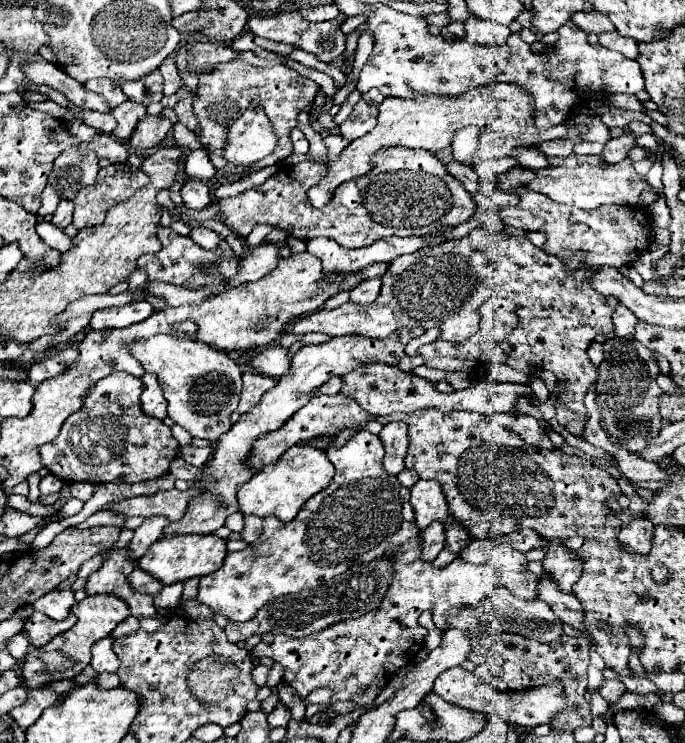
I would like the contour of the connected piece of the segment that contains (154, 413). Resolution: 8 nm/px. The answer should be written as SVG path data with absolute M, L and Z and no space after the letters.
M146 373L142 377L144 381L144 393L142 393L142 411L150 417L158 417L158 419L164 419L168 413L166 413L166 399L160 391L160 385L158 385L158 377L152 375L152 373Z

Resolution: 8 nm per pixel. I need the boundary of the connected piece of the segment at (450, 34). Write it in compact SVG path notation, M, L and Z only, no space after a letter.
M456 21L444 26L441 35L446 39L462 39L465 36L464 23Z

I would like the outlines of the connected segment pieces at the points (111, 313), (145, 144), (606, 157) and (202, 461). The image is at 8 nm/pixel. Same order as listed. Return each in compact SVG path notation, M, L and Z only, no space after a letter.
M148 301L130 303L128 307L118 307L118 309L104 309L92 317L90 329L96 329L96 331L122 329L148 319L152 313L156 313L156 309Z
M146 115L144 119L140 119L140 123L130 139L130 145L134 149L152 149L166 137L170 127L172 127L170 121L162 119L162 115L158 115L158 117Z
M624 133L616 139L610 139L606 145L604 145L604 151L602 151L602 161L604 163L620 163L628 157L628 151L636 145L636 139L632 133Z
M186 445L186 447L180 447L178 449L178 455L188 461L190 465L196 465L196 467L204 467L212 455L212 447L194 447L194 445Z

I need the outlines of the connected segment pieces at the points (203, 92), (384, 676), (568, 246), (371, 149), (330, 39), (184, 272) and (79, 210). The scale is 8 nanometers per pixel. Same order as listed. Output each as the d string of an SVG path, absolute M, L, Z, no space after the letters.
M240 59L230 61L230 63L222 63L214 69L214 73L210 75L198 75L200 85L198 91L194 95L192 101L192 113L196 115L198 123L200 123L200 135L198 139L210 149L210 161L218 173L222 175L231 175L235 173L244 173L247 168L242 165L230 166L228 161L224 159L222 147L226 145L226 133L228 127L232 125L232 117L240 115L240 111L246 111L250 103L258 103L266 117L270 119L272 131L278 135L278 145L274 149L272 155L264 157L257 162L265 164L265 167L276 165L280 161L284 161L288 155L292 155L292 143L290 143L290 131L298 125L296 117L300 113L300 107L308 105L310 101L314 101L314 97L318 95L320 85L298 75L296 71L288 69L286 65L274 65L274 67L252 67Z
M362 429L346 445L328 447L326 455L336 469L330 485L308 499L290 523L272 523L272 515L264 517L264 531L254 543L244 551L228 553L216 573L200 577L196 599L216 615L246 621L274 597L318 587L322 581L378 557L396 557L392 581L378 609L314 635L288 637L288 643L280 635L264 635L258 643L258 653L264 649L266 657L284 667L282 679L296 689L300 699L306 699L316 687L328 687L332 701L352 701L364 707L422 649L426 635L418 623L422 611L430 609L436 627L444 631L446 611L458 605L478 605L498 587L498 575L486 565L470 565L460 557L444 569L434 569L432 563L422 561L422 539L414 523L410 489L384 471L384 447L378 435Z
M512 169L498 175L498 187L502 191L516 191L520 195L520 203L507 210L509 214L506 214L506 210L500 211L499 216L508 227L544 233L548 237L546 253L568 259L576 251L584 251L586 267L608 265L620 269L624 265L630 265L634 259L638 259L642 253L648 251L652 227L648 227L650 219L642 209L602 205L594 211L586 211L570 205L560 205L542 193L520 189L520 185L526 179L532 179L532 175L534 175L532 171L524 171L524 169Z
M486 83L486 85L468 89L466 93L458 95L458 97L426 95L426 101L388 97L382 101L382 105L378 109L380 109L380 115L378 115L376 127L370 133L366 133L364 137L352 141L344 149L344 153L338 161L326 163L328 175L316 187L312 187L308 191L308 199L314 207L324 207L332 199L332 193L340 183L356 179L356 177L364 175L368 169L372 169L370 159L384 145L402 145L402 147L410 147L410 149L426 149L426 151L436 153L450 145L454 131L468 127L468 125L480 127L484 139L490 137L490 141L494 145L502 143L502 147L506 145L508 149L522 147L522 145L526 145L526 147L538 145L544 141L560 139L570 133L568 125L558 125L558 127L552 127L546 131L536 129L532 95L528 89L514 85L514 83Z
M280 11L274 15L250 15L248 19L248 29L256 37L264 37L268 41L280 41L280 43L290 43L296 45L298 49L304 49L308 53L314 53L320 61L330 63L330 59L336 59L336 55L344 53L344 41L346 35L342 33L342 23L346 21L346 15L338 15L332 21L322 21L322 23L310 23L300 17L298 11Z
M160 227L158 239L162 243L162 251L154 255L142 255L138 259L138 267L148 273L148 281L164 281L172 285L188 283L188 287L200 287L200 283L216 283L216 279L228 279L232 271L236 271L238 261L236 259L220 259L214 251L204 251L202 247L194 245L190 237L182 237L174 233L172 229Z
M112 165L108 169L102 169L98 175L98 181L92 187L84 187L78 191L74 199L74 227L84 229L84 227L94 227L104 223L106 213L130 199L140 187L148 183L148 177L144 177L142 169L128 167L128 165Z

